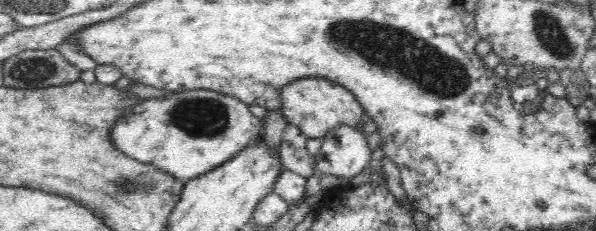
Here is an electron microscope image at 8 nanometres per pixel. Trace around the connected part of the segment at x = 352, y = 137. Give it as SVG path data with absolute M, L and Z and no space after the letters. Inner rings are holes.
M340 126L329 130L324 137L318 155L314 155L314 169L323 175L337 175L351 180L359 175L371 159L371 150L367 144L367 135L357 131L356 126Z

